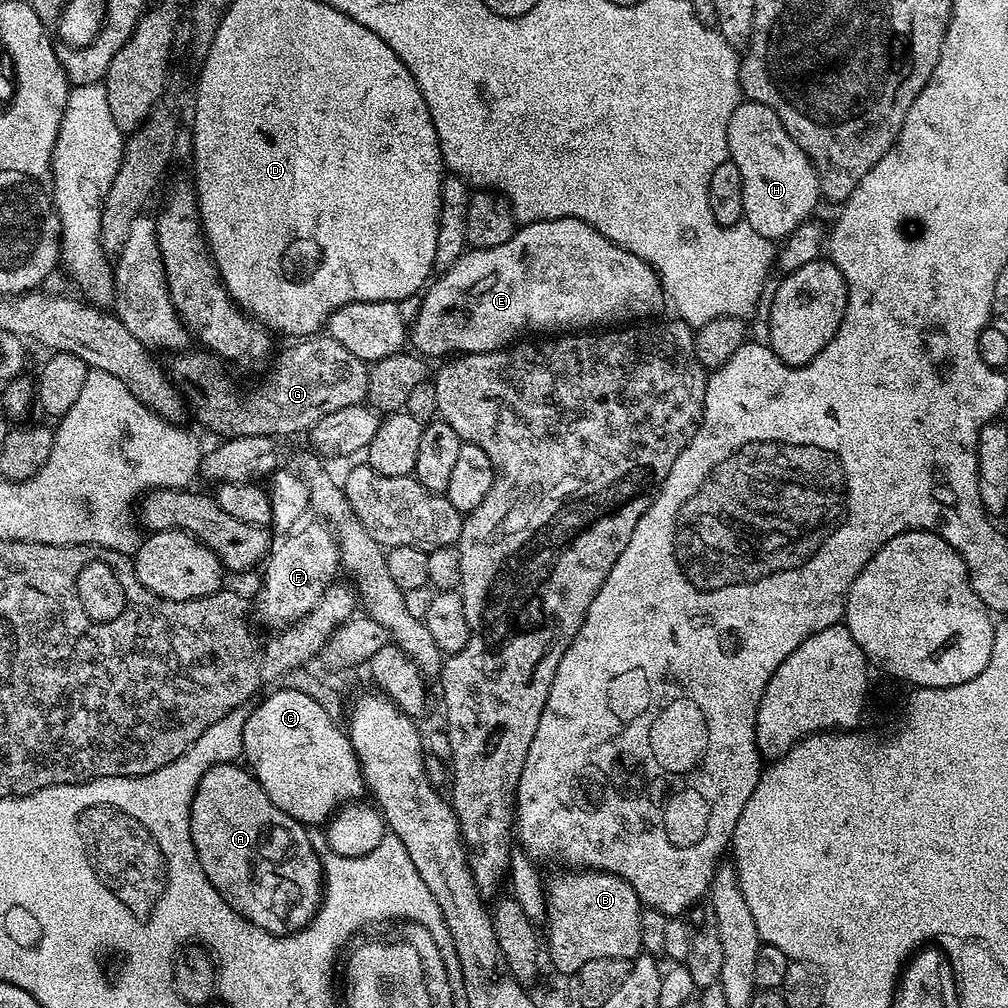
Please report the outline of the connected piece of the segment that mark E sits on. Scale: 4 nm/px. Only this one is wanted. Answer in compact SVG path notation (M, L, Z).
M578 218L525 224L517 227L516 233L502 242L502 246L465 251L452 268L439 273L427 285L422 297L421 310L410 324L410 344L424 358L448 358L465 352L496 352L527 337L524 336L527 332L564 334L569 330L644 322L652 318L647 316L654 315L666 304L660 279L645 260L610 242L610 238L598 234L594 226Z

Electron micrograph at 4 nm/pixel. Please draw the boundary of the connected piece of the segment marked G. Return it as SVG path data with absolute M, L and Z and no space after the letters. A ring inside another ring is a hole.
M317 334L297 339L280 357L271 361L272 369L264 376L261 384L256 384L252 392L239 392L232 385L230 377L224 373L225 365L219 356L207 351L185 351L171 357L170 376L178 385L189 413L196 415L196 420L204 428L209 428L216 438L235 436L296 436L299 432L307 433L322 418L328 417L334 410L342 407L364 404L368 394L369 365L362 358L354 358L346 346L334 342L327 334Z

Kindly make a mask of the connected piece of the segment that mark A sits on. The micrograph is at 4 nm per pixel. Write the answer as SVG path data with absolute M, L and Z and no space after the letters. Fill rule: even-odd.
M239 763L216 764L200 779L200 784L196 787L196 793L192 799L192 809L190 810L190 834L194 842L194 850L196 851L198 862L202 866L208 881L219 890L220 895L224 897L226 903L239 916L246 918L254 926L258 926L262 930L273 934L301 932L312 923L312 919L322 908L322 901L324 899L323 867L320 865L318 854L315 853L307 838L307 832L308 828L305 825L299 824L294 818L290 818L290 814L286 814L278 806L274 806L274 802L270 802L270 798L265 794L260 783L256 781L255 776L252 775L247 767L241 766Z

